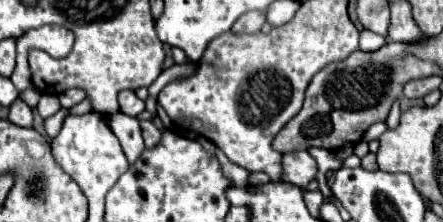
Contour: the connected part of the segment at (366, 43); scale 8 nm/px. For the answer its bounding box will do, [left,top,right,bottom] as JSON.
[360,30,386,52]

